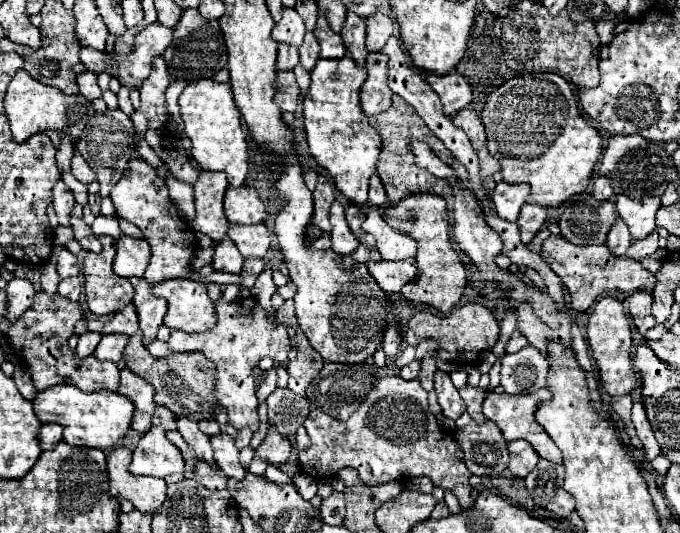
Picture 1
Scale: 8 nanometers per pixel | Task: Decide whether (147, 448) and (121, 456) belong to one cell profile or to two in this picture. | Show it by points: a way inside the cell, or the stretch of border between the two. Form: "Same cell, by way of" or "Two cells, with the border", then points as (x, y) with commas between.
Two cells, with the border (133, 451), (132, 462), (129, 464), (128, 467), (128, 471), (130, 471), (132, 475), (164, 478)

